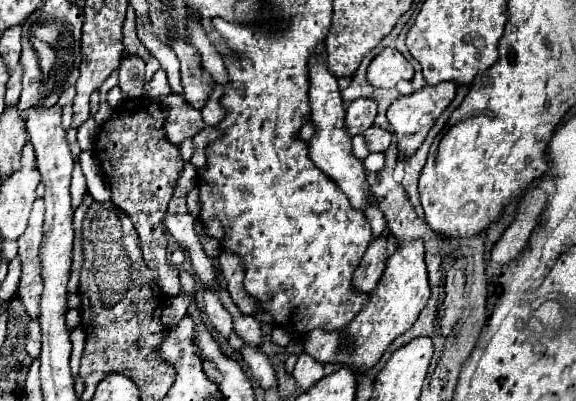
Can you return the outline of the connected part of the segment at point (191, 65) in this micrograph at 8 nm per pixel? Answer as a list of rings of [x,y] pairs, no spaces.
[[[174,40],[172,48],[180,60],[180,78],[182,78],[184,98],[194,108],[200,110],[210,94],[212,80],[208,80],[208,74],[200,68],[200,56],[196,48],[192,48],[188,42],[182,42],[182,40]]]

